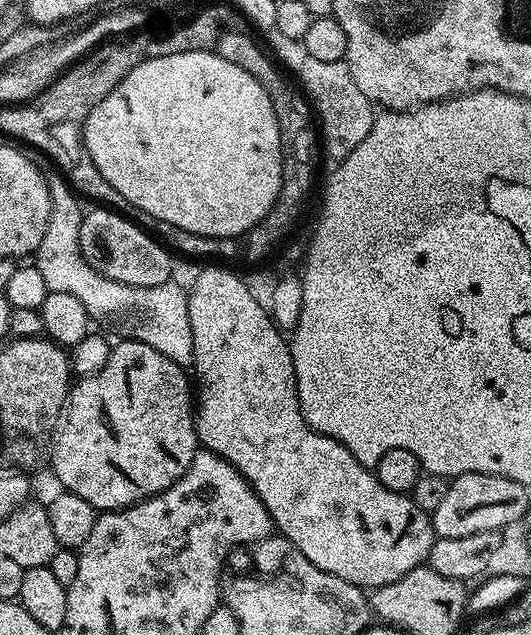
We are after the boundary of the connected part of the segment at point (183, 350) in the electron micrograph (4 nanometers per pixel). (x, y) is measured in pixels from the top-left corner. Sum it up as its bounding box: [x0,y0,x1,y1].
[33,169,195,369]

